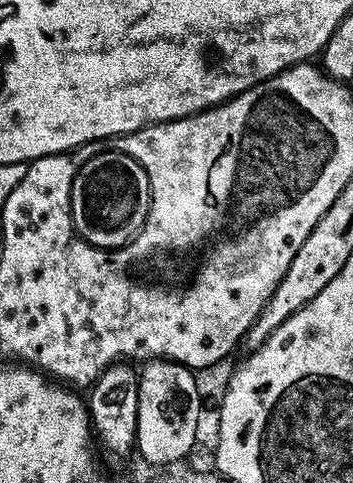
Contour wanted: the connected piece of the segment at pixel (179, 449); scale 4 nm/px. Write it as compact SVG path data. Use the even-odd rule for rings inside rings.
M166 358L143 362L138 374L137 454L152 465L174 463L184 458L196 441L202 411L197 376L186 365Z

